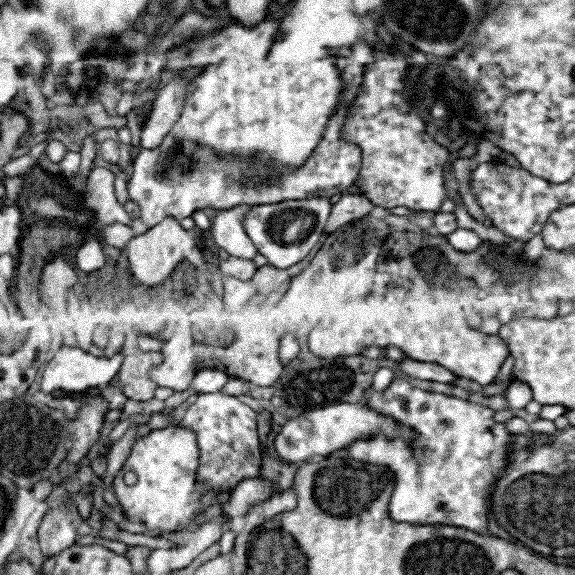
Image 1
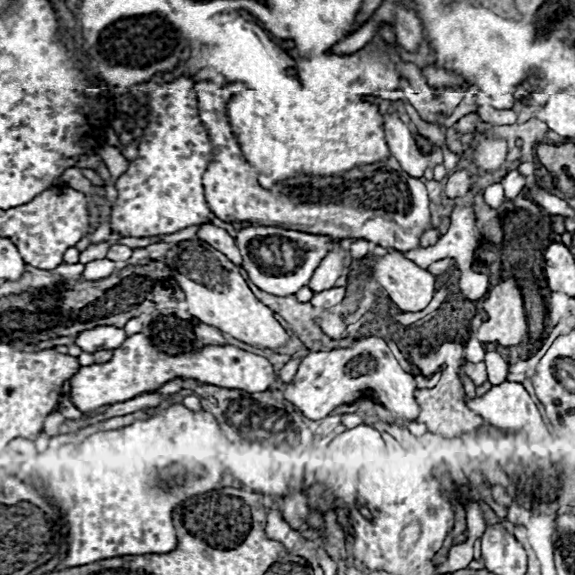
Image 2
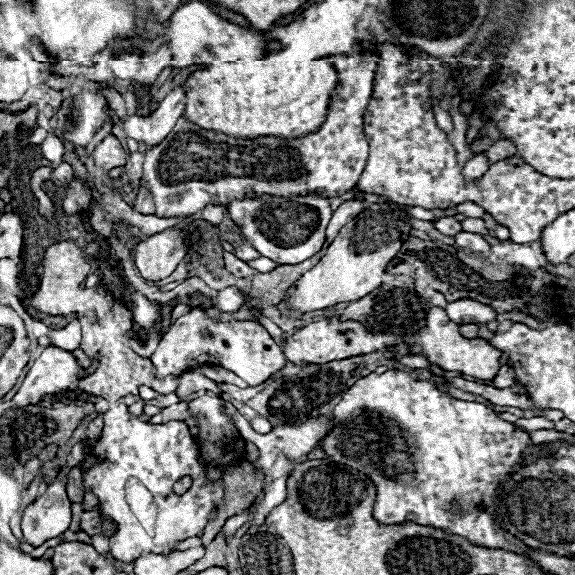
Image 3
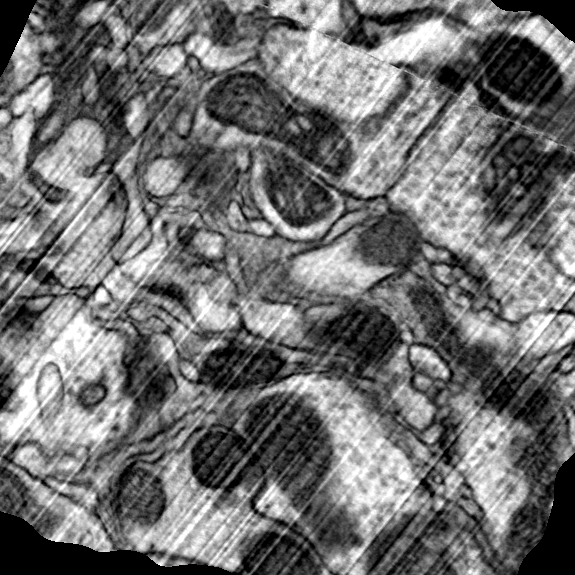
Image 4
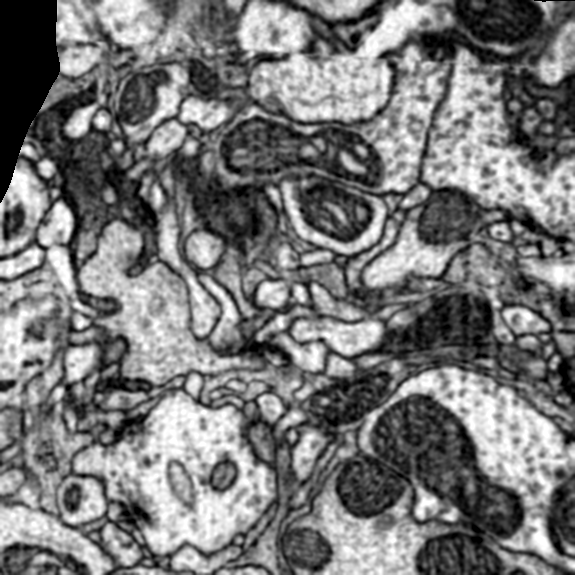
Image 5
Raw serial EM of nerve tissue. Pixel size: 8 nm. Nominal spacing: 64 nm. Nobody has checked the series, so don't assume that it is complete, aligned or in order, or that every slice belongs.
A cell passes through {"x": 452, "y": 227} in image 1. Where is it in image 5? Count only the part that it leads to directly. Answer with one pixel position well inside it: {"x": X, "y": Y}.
{"x": 501, "y": 231}

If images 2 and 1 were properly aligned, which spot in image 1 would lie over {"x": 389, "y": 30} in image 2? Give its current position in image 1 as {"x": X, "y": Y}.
{"x": 176, "y": 0}

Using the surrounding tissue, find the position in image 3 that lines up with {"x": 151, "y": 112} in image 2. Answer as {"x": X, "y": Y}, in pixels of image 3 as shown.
{"x": 421, "y": 83}

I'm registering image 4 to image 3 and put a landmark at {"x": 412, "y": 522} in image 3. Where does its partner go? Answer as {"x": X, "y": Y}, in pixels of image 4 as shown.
{"x": 287, "y": 526}

